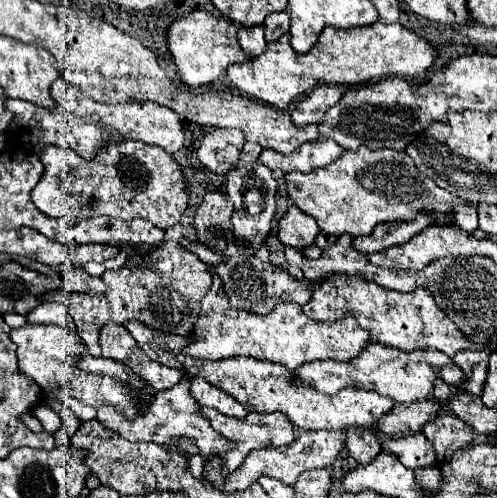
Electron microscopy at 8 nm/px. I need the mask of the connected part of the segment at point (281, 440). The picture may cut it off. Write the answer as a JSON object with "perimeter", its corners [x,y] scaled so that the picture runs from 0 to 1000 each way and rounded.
{"perimeter":[[[408,819],[408,831],[425,843],[425,855],[453,876],[457,884],[473,888],[477,896],[465,908],[441,912],[449,920],[449,952],[469,948],[497,916],[497,908],[513,904],[513,900],[533,900],[533,896],[573,896],[586,892],[590,876],[590,851],[577,843],[577,835],[569,835],[565,827],[541,827],[541,831],[521,831],[521,827],[505,827],[493,839],[465,839],[465,835],[449,835],[445,827],[433,827],[425,819]]]}

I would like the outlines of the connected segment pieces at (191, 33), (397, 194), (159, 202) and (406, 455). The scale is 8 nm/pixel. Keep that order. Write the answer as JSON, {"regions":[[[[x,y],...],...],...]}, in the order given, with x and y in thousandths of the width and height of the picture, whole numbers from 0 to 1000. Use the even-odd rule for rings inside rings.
{"regions":[[[[408,20],[384,24],[344,48],[340,100],[356,129],[360,161],[368,161],[384,177],[400,177],[408,169],[433,165],[457,145],[457,133],[505,116],[481,92],[477,48],[465,40],[453,40],[453,36],[433,36],[429,28],[408,24]]],[[[722,297],[714,305],[694,305],[674,325],[654,337],[638,337],[622,349],[586,345],[573,349],[577,394],[622,434],[630,434],[654,470],[706,470],[734,474],[759,450],[779,442],[835,442],[843,426],[867,426],[883,434],[875,450],[924,450],[928,462],[948,466],[960,458],[960,422],[936,410],[915,390],[879,378],[871,361],[851,353],[835,337],[831,321],[815,305],[795,301],[742,301]],[[843,394],[859,394],[863,410],[851,418],[831,418],[827,406]]],[[[272,281],[235,285],[211,293],[191,317],[171,321],[151,301],[95,289],[74,313],[91,345],[66,378],[62,398],[95,434],[143,434],[159,442],[191,434],[231,434],[247,442],[292,438],[332,462],[356,450],[376,422],[368,345],[344,309],[320,293]]],[[[819,871],[819,876],[803,876],[803,880],[779,880],[767,888],[767,904],[787,908],[819,940],[875,936],[871,896],[855,884],[851,871]]]]}

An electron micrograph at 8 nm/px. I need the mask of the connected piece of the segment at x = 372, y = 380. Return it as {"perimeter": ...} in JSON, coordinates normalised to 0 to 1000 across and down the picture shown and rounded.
{"perimeter":[[[746,687],[714,723],[706,727],[674,727],[674,723],[634,723],[626,731],[610,731],[590,747],[590,767],[626,775],[654,791],[678,791],[694,775],[714,775],[726,783],[751,783],[767,795],[783,795],[795,807],[827,811],[859,799],[871,783],[875,759],[891,759],[899,771],[915,775],[932,763],[932,747],[911,731],[903,715],[863,703],[811,707],[799,699],[779,699]]]}

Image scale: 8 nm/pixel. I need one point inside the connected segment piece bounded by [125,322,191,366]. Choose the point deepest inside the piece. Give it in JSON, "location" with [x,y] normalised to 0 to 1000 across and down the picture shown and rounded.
{"location":[328,697]}

